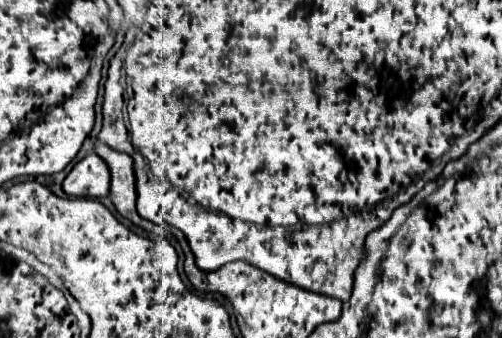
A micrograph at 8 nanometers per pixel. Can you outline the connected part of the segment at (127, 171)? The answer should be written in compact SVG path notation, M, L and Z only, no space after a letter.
M100 141L94 143L94 153L102 157L110 169L110 199L116 211L134 225L146 229L146 219L136 213L136 185L132 159L126 153L114 151Z

